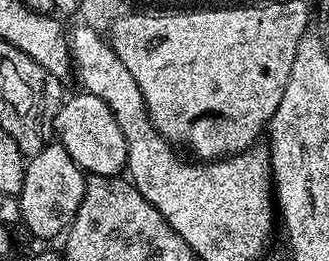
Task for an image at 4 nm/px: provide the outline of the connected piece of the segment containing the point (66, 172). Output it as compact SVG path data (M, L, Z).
M50 144L43 148L43 152L32 155L25 164L23 188L19 195L23 226L26 226L37 238L58 237L57 239L60 239L68 231L69 226L75 220L75 214L79 212L79 206L83 204L86 177L85 171L77 167L75 160L71 160L67 148L63 148L60 144Z

